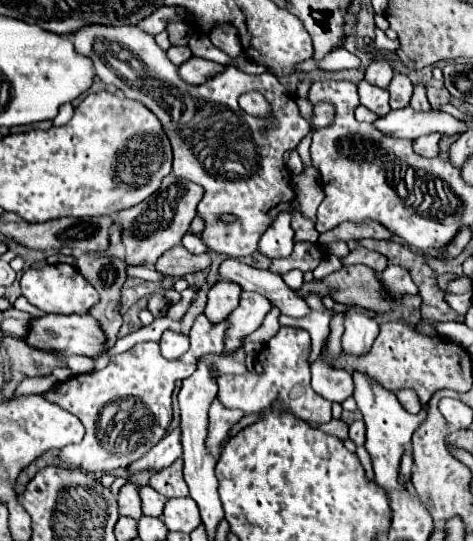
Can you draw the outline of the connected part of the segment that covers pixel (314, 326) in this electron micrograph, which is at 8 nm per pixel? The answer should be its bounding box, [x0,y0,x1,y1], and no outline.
[279,304,347,362]

